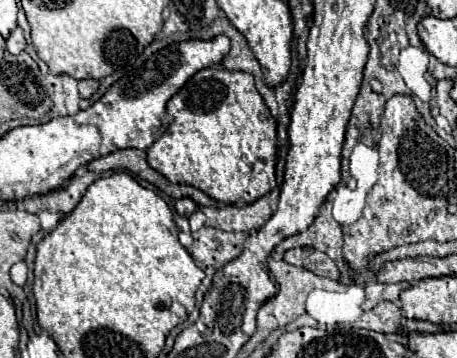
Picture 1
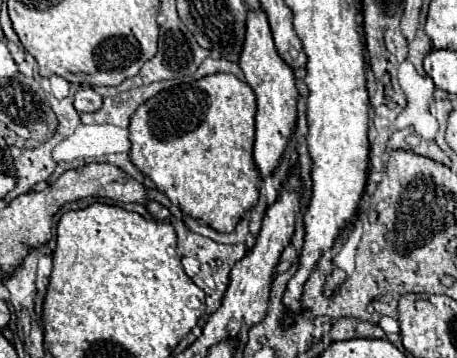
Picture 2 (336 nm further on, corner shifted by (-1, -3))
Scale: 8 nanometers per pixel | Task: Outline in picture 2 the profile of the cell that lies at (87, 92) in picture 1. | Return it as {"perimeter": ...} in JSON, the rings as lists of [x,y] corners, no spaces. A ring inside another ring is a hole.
{"perimeter":[[[88,85],[80,87],[74,95],[74,107],[78,113],[92,113],[102,107],[102,97]]]}

